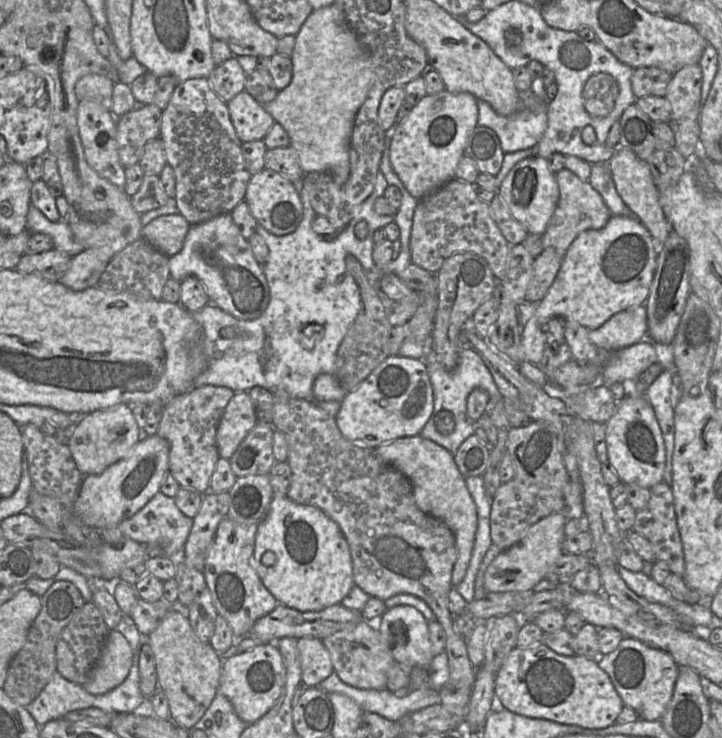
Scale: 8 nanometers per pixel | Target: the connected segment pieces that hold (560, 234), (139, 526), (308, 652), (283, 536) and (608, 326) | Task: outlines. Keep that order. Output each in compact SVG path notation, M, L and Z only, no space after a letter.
M564 167L555 174L559 187L559 201L557 207L543 234L543 248L553 248L564 257L574 239L583 231L599 230L605 227L610 217L610 210L606 206L601 194L596 191L589 181L582 181L576 174Z
M159 491L131 518L122 521L118 528L127 538L149 548L149 556L178 558L182 553L192 526L193 519L180 511L174 498Z
M303 637L297 641L300 652L301 680L307 687L317 687L334 671L330 653L322 640Z
M274 496L271 500L267 515L258 524L258 530L255 537L255 548L253 553L253 568L258 573L264 586L275 597L278 603L281 603L287 607L293 608L301 612L319 611L329 606L340 604L341 601L348 595L350 590L355 585L353 582L353 566L349 546L338 524L330 517L328 517L319 508L310 505L297 504L290 500L287 496Z
M635 306L610 317L597 329L589 330L590 341L598 348L616 352L647 338L646 307Z

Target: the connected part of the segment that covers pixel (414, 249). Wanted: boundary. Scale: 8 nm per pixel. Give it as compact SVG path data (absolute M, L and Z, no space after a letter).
M453 179L430 195L417 199L409 243L412 263L436 274L451 255L471 252L486 260L497 280L505 277L511 245L492 219L489 203L477 197L475 184Z

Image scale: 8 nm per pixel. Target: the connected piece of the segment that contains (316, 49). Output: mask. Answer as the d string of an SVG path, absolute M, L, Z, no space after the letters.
M336 3L313 9L295 38L290 56L292 62L290 84L278 91L274 100L261 105L287 132L289 146L295 149L305 174L327 172L336 184L343 185L350 175L349 151L355 117L374 82L371 54L350 28L341 5Z

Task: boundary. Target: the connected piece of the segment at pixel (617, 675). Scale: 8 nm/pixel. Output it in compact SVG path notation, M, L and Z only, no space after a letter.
M624 637L610 654L597 659L598 666L610 677L624 706L633 709L640 719L658 721L674 692L679 666L667 653L651 648L633 638Z

